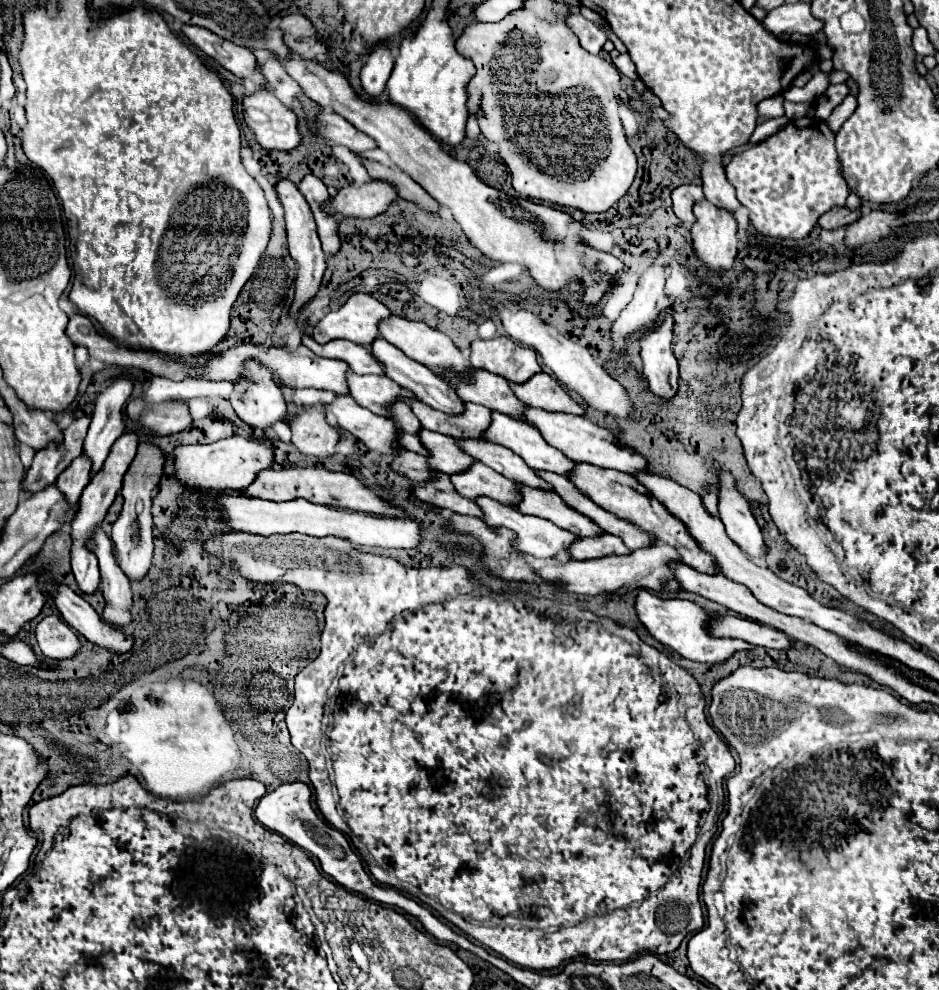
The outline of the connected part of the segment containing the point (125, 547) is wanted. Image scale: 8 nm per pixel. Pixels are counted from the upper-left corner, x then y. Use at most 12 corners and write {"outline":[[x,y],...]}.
{"outline":[[142,442],[112,526],[118,564],[142,580],[152,562],[150,492],[166,456]]}

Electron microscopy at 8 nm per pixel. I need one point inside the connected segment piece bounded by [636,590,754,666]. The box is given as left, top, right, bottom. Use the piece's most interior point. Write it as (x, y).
(681, 625)

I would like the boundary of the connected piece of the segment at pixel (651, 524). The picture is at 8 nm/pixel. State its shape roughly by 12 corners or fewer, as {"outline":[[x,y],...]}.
{"outline":[[576,464],[570,480],[596,504],[656,534],[684,564],[720,574],[636,478]]}

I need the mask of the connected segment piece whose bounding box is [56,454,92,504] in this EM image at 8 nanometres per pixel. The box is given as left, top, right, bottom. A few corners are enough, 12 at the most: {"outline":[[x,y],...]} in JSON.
{"outline":[[78,456],[58,476],[56,486],[74,504],[90,482],[92,464]]}

